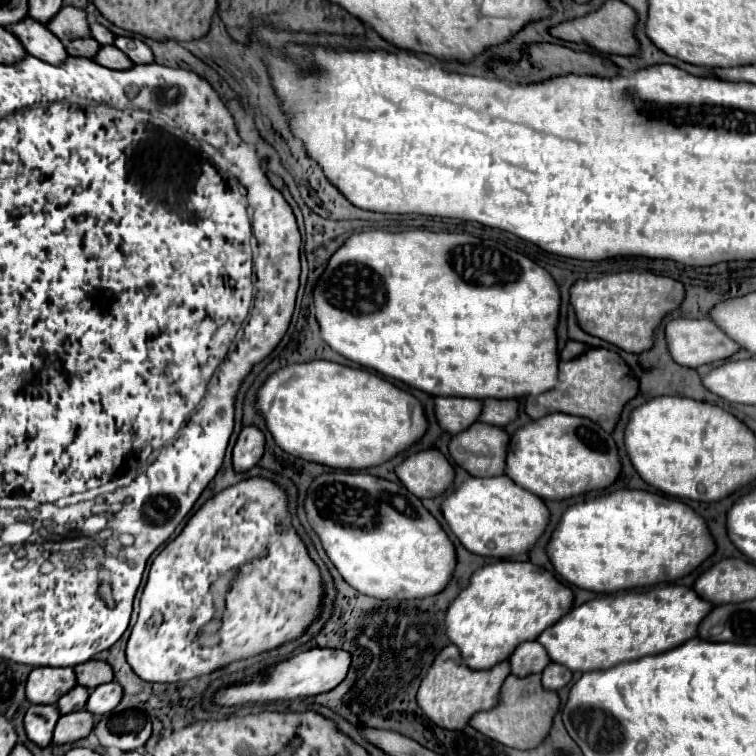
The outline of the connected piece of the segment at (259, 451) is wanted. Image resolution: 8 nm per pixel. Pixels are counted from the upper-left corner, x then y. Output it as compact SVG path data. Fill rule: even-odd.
M253 426L243 428L233 448L233 470L241 474L257 466L263 456L263 446L265 446L265 436L261 430Z

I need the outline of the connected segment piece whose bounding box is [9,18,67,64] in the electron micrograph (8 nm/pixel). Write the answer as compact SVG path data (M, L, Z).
M23 18L11 24L9 30L21 40L23 48L39 60L45 60L49 64L59 64L67 58L67 52L61 40L57 40L57 36L53 36L43 24L39 24L33 18Z

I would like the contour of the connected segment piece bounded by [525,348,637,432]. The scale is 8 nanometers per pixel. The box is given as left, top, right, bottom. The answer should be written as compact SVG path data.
M589 348L585 354L569 360L569 362L559 362L559 384L555 384L553 390L547 390L537 396L529 394L525 398L525 414L529 418L541 418L541 416L547 416L549 412L565 412L565 414L589 418L595 424L599 424L603 430L611 432L621 414L621 408L635 394L637 394L637 380L631 376L631 370L627 368L627 364L623 362L621 356L617 352L611 352L605 348Z

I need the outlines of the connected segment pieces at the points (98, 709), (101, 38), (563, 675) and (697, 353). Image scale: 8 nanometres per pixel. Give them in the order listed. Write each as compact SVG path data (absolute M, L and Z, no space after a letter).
M107 682L91 690L91 696L87 700L87 710L91 714L103 716L111 712L123 698L123 688L117 682Z
M91 24L91 36L101 44L101 46L105 46L105 44L113 44L113 34L105 28L105 26L101 26L101 24Z
M551 662L543 672L543 686L549 690L561 690L569 680L571 680L571 670L557 662Z
M675 318L665 326L665 344L671 358L689 368L719 362L737 352L737 344L717 332L709 320Z

